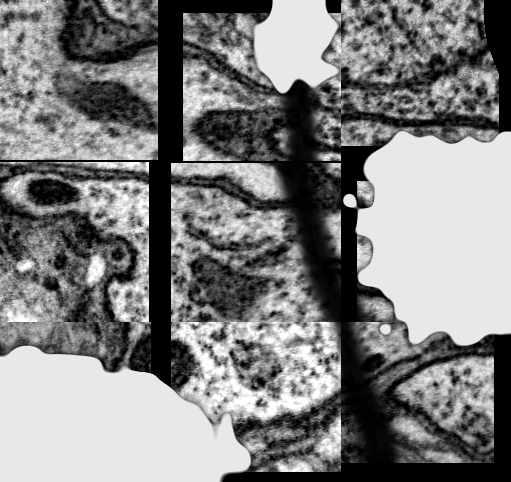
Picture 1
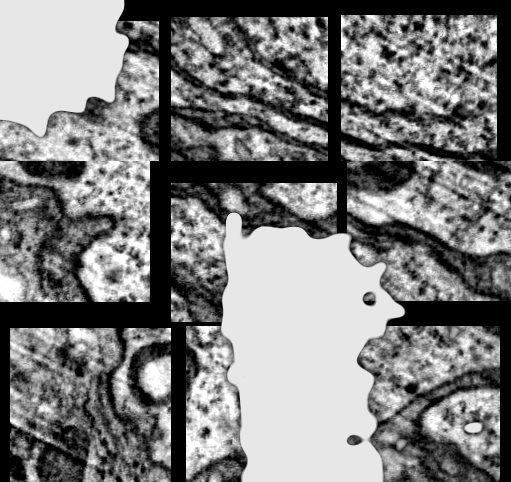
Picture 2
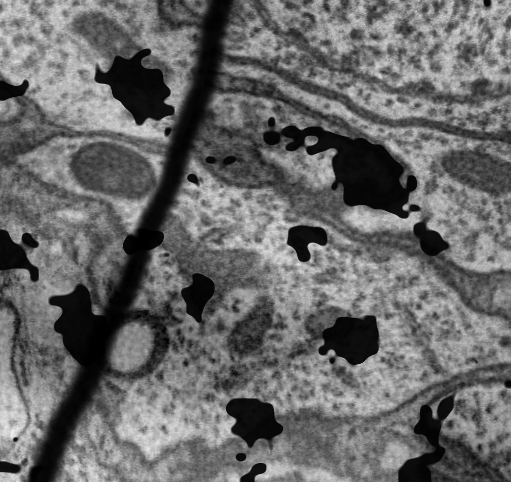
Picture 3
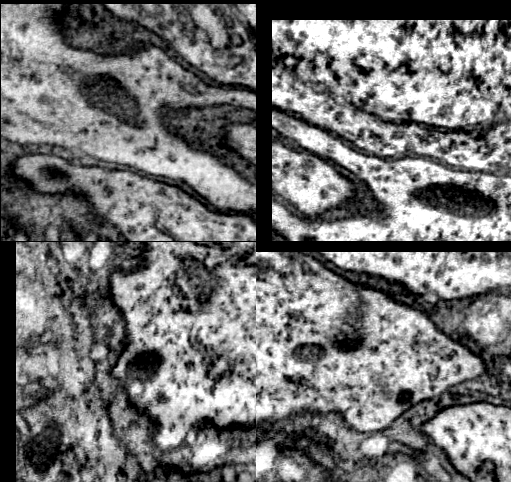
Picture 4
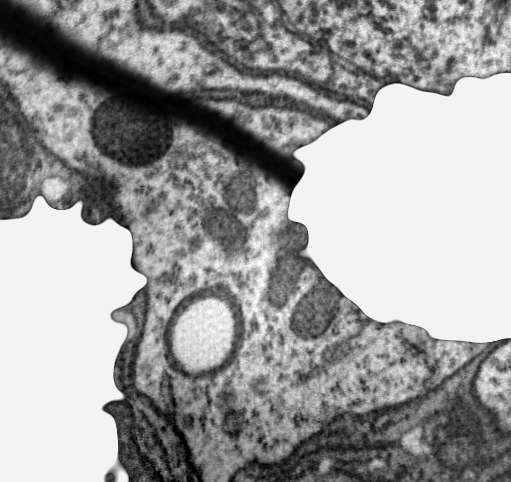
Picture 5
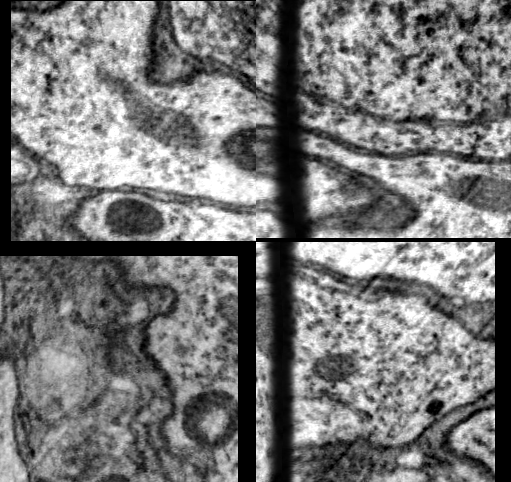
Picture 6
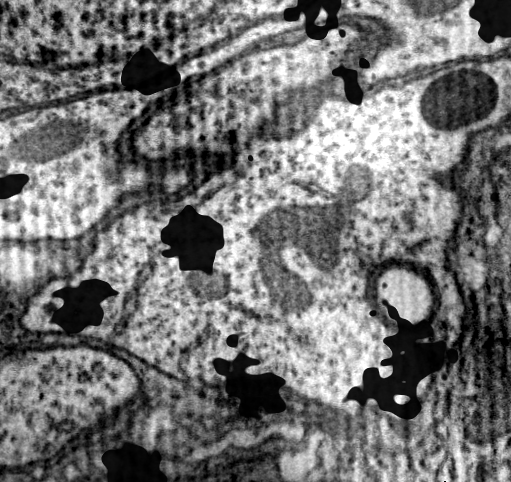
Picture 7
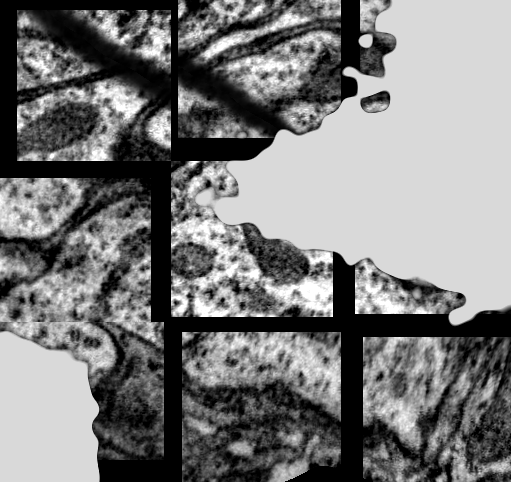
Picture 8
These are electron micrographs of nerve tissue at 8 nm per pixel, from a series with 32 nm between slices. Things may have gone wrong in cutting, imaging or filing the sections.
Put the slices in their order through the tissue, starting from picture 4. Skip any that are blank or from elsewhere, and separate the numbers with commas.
4, 1, 6, 2, 3, 7, 8, 5

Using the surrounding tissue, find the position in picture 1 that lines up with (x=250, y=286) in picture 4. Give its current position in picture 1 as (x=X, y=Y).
(x=290, y=283)

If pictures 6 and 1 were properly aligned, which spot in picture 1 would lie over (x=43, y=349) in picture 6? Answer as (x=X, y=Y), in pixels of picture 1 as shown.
(x=4, y=308)

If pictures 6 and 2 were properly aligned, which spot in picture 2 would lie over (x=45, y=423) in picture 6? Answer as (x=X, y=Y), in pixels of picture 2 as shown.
(x=20, y=371)

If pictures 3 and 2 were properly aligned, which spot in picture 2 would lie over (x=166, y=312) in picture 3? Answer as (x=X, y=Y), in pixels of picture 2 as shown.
(x=197, y=336)

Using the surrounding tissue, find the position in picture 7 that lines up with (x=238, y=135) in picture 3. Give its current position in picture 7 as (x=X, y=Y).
(x=284, y=93)

